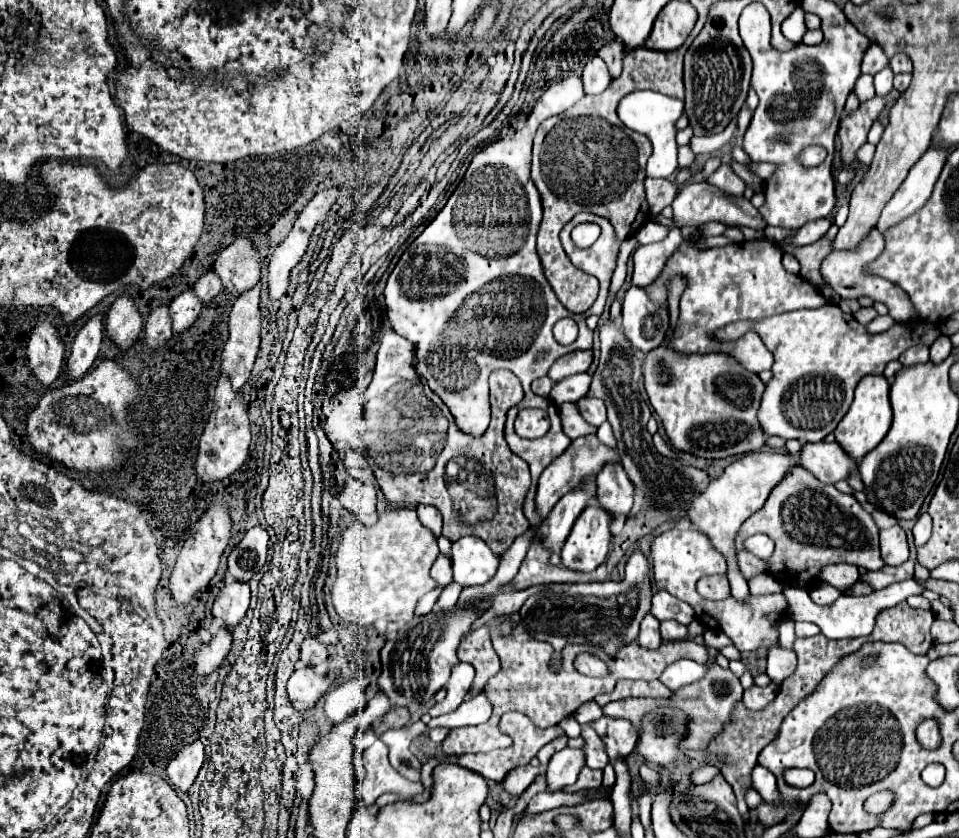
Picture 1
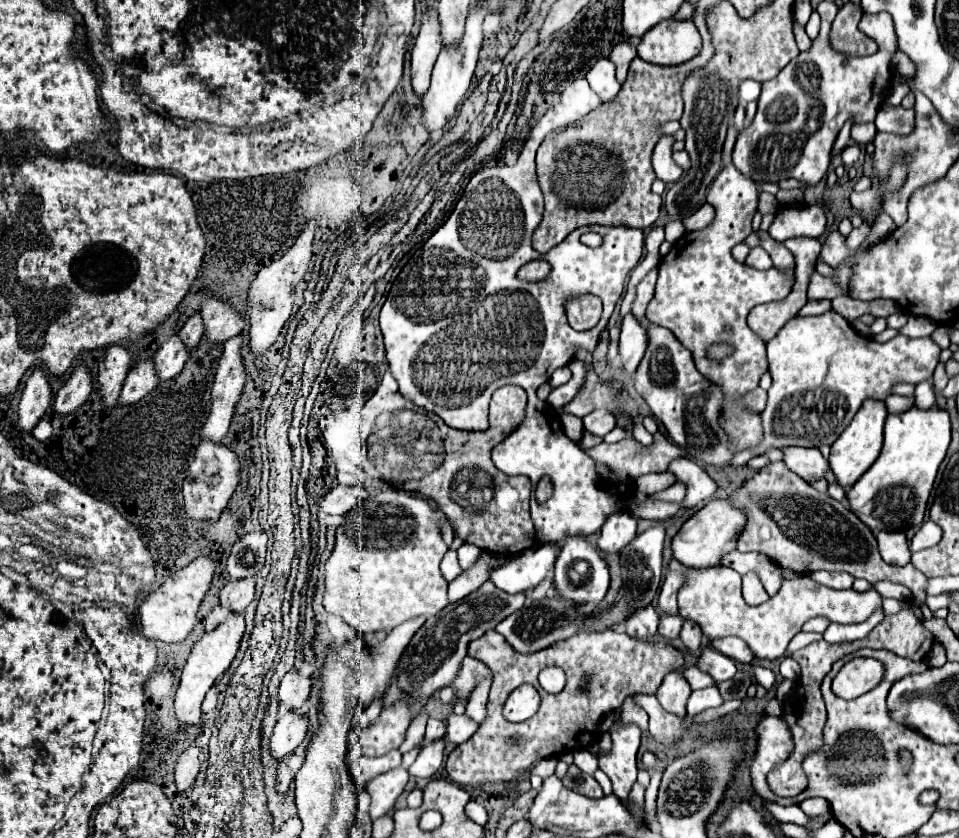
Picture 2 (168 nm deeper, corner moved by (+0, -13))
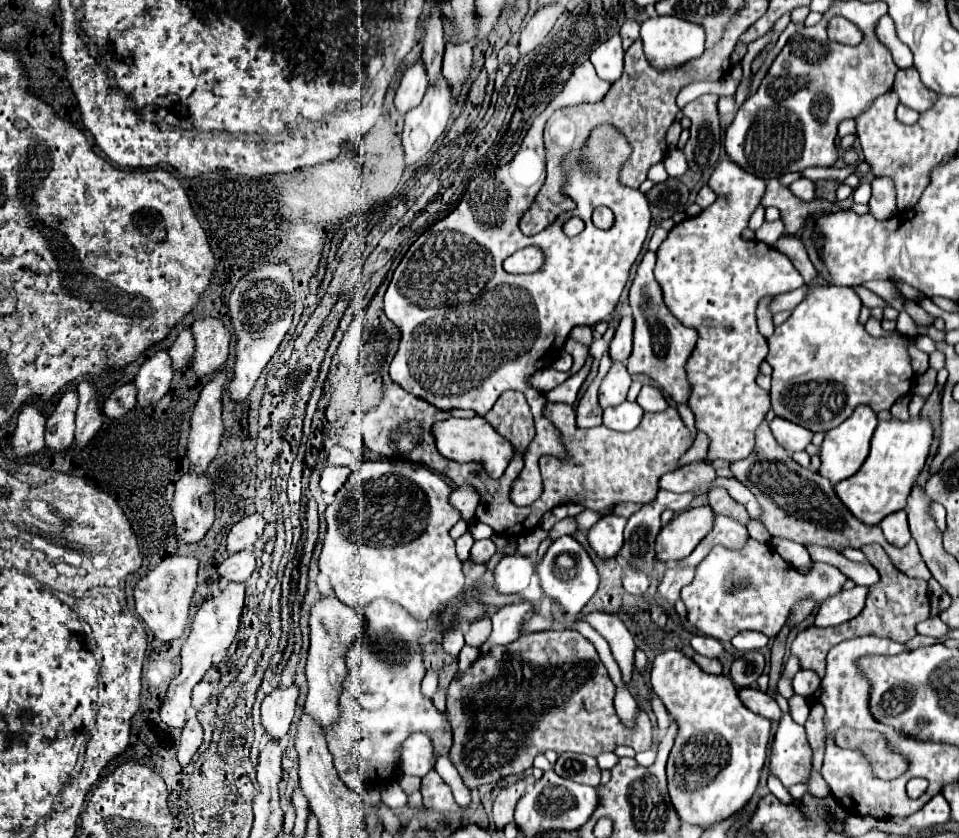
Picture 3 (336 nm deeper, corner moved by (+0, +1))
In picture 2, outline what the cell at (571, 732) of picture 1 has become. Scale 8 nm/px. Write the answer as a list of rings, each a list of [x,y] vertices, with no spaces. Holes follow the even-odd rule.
[[[588,750],[574,752],[574,762],[576,762],[576,766],[580,766],[580,770],[586,772],[586,774],[594,774],[594,772],[598,770],[598,758],[594,758]]]

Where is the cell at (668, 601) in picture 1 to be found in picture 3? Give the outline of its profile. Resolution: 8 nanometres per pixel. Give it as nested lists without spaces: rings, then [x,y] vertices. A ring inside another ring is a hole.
[[[718,514],[712,532],[696,546],[696,550],[690,556],[678,560],[676,564],[678,566],[698,566],[708,556],[712,546],[722,544],[722,546],[728,546],[730,550],[738,550],[740,546],[744,546],[744,542],[748,542],[748,538],[750,538],[748,530],[740,522]]]

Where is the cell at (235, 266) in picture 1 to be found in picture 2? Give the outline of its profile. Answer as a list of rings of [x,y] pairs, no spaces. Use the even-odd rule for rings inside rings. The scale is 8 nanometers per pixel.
[[[210,298],[202,306],[204,320],[204,336],[212,344],[224,344],[226,340],[238,336],[244,328],[244,318],[230,308],[226,300]]]

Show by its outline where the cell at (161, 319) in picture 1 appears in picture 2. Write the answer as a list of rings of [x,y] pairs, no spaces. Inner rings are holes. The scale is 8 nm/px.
[[[144,360],[128,372],[116,406],[132,406],[146,394],[150,394],[154,388],[156,388],[156,374],[152,368],[152,360]]]

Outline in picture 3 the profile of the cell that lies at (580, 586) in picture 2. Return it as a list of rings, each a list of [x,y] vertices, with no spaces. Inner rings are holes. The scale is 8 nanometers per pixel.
[[[562,536],[556,542],[552,542],[552,546],[548,548],[546,556],[538,566],[538,576],[540,576],[542,592],[552,600],[558,600],[564,606],[568,618],[576,616],[586,606],[586,602],[594,596],[600,584],[600,576],[590,554],[574,536]]]

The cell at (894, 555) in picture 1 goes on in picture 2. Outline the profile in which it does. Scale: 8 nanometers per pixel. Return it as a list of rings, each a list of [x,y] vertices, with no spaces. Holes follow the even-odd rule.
[[[882,530],[876,534],[880,554],[884,562],[894,564],[894,566],[904,566],[910,562],[910,548],[904,532],[888,532]]]

